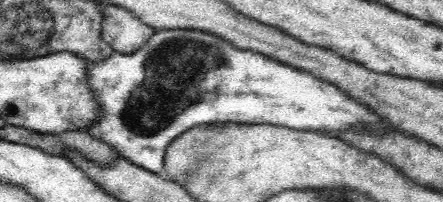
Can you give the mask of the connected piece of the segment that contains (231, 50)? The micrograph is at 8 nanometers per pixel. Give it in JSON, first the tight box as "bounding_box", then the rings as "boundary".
{"bounding_box":[88,28,401,181],"boundary":[[[176,28],[176,30],[158,30],[156,34],[153,34],[142,45],[140,50],[136,50],[136,52],[130,55],[114,52],[108,60],[104,60],[104,62],[90,62],[88,67],[90,67],[90,70],[88,70],[88,79],[90,79],[92,87],[98,91],[98,96],[96,97],[98,97],[98,101],[100,101],[100,120],[98,120],[88,132],[92,133],[96,138],[111,144],[128,162],[131,162],[138,168],[148,170],[148,172],[156,173],[158,176],[169,181],[170,175],[164,170],[166,148],[168,148],[168,145],[172,144],[172,140],[176,140],[180,134],[190,130],[190,128],[199,127],[200,125],[214,125],[215,123],[242,123],[246,125],[271,124],[272,126],[289,128],[290,130],[316,132],[329,136],[336,134],[336,132],[348,132],[348,130],[363,130],[363,132],[367,132],[368,134],[388,134],[390,130],[401,132],[400,128],[396,127],[396,125],[388,123],[384,117],[380,117],[380,115],[368,107],[368,105],[360,102],[358,99],[354,99],[354,97],[342,91],[342,89],[338,88],[335,84],[313,77],[308,71],[282,64],[280,61],[271,59],[252,49],[236,48],[235,45],[232,46],[232,44],[230,44],[230,41],[213,35],[212,33],[204,32],[204,36],[200,36],[200,32],[196,29],[186,30],[186,28],[184,28],[184,30],[182,30],[182,28]]]}

